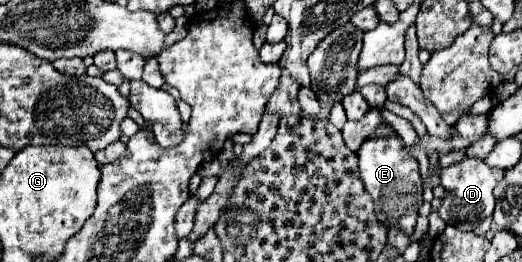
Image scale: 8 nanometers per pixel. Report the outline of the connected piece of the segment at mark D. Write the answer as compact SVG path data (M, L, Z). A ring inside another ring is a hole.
M463 158L459 164L453 164L449 168L441 170L441 186L445 188L445 198L439 208L439 216L459 230L475 230L487 216L493 214L495 208L495 196L493 188L503 178L505 170L491 168L483 160L477 158Z

